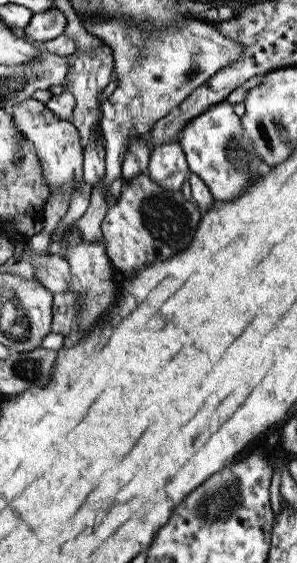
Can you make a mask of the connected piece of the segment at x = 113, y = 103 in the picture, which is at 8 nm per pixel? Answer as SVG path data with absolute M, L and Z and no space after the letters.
M79 16L88 33L107 43L113 50L117 87L101 105L101 130L105 137L106 172L103 183L92 192L89 208L74 224L83 241L104 242L101 224L107 214L105 192L112 182L121 178L124 156L131 139L150 132L154 124L179 106L191 92L209 80L231 61L239 59L243 48L221 35L202 17L182 20L178 26L156 30L138 28L128 18L92 18Z

